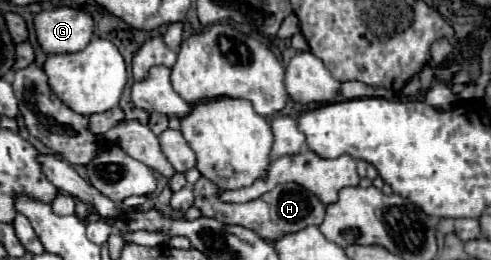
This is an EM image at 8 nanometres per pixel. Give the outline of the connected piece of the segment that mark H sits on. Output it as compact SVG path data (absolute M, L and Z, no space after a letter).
M200 178L194 184L194 206L202 212L202 216L206 218L214 218L222 224L238 224L244 228L254 230L260 238L268 240L268 242L276 242L280 240L284 234L292 234L298 232L302 228L308 228L310 224L322 224L324 214L326 214L326 206L306 188L294 184L294 182L286 182L286 184L278 184L272 192L260 196L258 200L246 202L246 204L222 204L218 200L218 188L206 180Z

